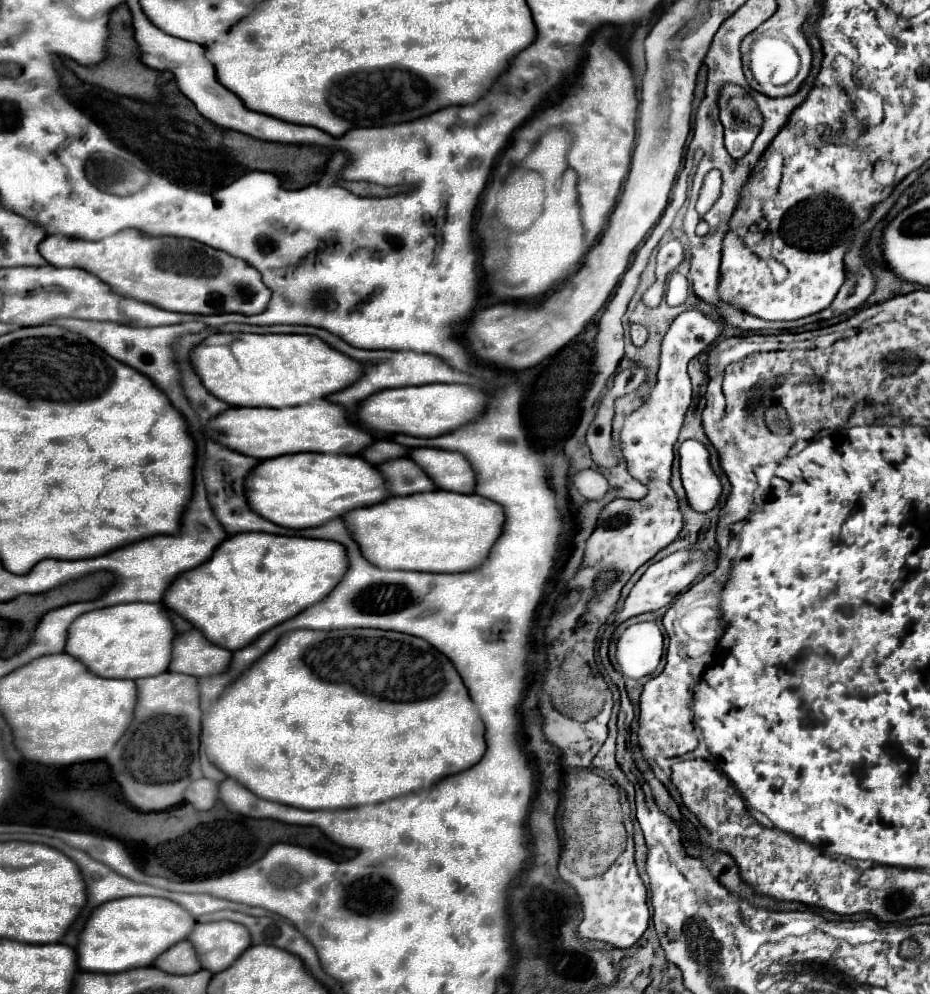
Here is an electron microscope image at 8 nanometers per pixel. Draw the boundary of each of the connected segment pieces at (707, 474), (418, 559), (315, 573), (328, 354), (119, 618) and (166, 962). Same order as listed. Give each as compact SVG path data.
M684 441L680 453L680 477L686 499L694 511L710 511L720 497L722 485L710 467L708 449L698 441Z
M432 491L408 497L388 497L384 503L348 511L342 517L362 555L378 569L430 573L462 573L478 567L500 537L504 515L498 503L478 495Z
M236 533L226 537L206 563L180 573L164 593L164 605L200 629L210 643L236 651L276 623L292 619L296 611L324 599L346 567L346 551L336 541Z
M212 333L190 351L190 363L212 395L232 407L292 407L322 399L356 381L360 367L346 355L332 351L314 335L252 335L252 333Z
M122 603L94 609L76 617L68 627L64 651L86 665L88 671L112 679L140 679L168 669L174 627L160 603Z
M188 941L174 943L154 961L154 967L170 975L188 975L192 971L202 969L200 963L196 963L196 953L192 951L192 945Z

